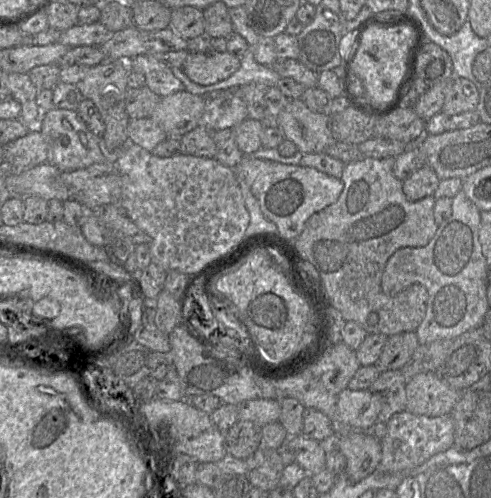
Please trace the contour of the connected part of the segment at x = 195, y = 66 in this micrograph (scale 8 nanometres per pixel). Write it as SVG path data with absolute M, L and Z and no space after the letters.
M190 52L183 72L196 84L207 86L231 77L241 66L241 60L226 52Z

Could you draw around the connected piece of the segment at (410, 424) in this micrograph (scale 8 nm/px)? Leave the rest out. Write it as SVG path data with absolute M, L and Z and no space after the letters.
M408 411L394 414L386 423L385 434L380 439L382 458L378 472L399 473L412 470L432 456L454 446L454 421L450 414L429 417Z

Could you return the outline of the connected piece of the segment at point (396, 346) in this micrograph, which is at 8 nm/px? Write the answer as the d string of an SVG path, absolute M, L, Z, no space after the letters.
M416 332L389 336L375 365L381 372L400 370L420 345Z

